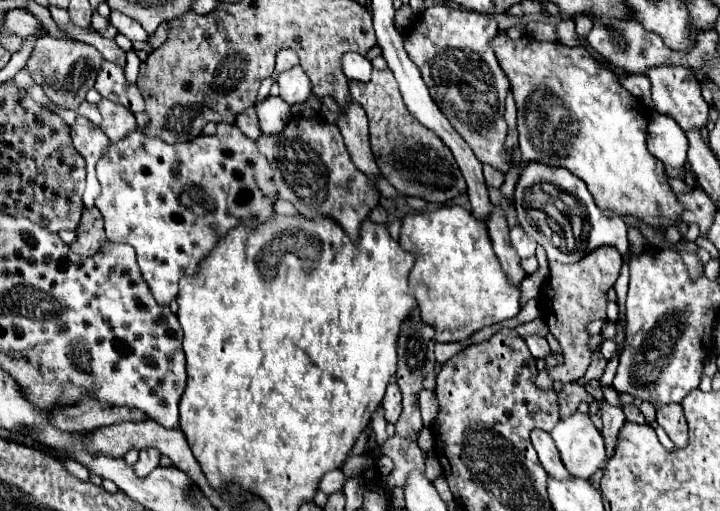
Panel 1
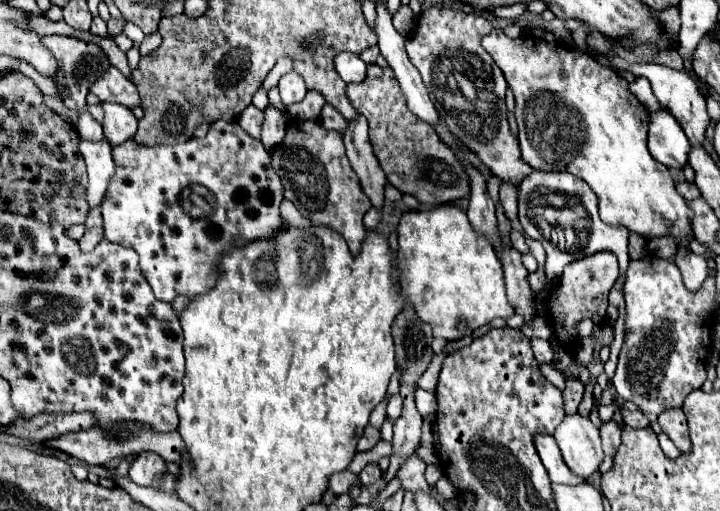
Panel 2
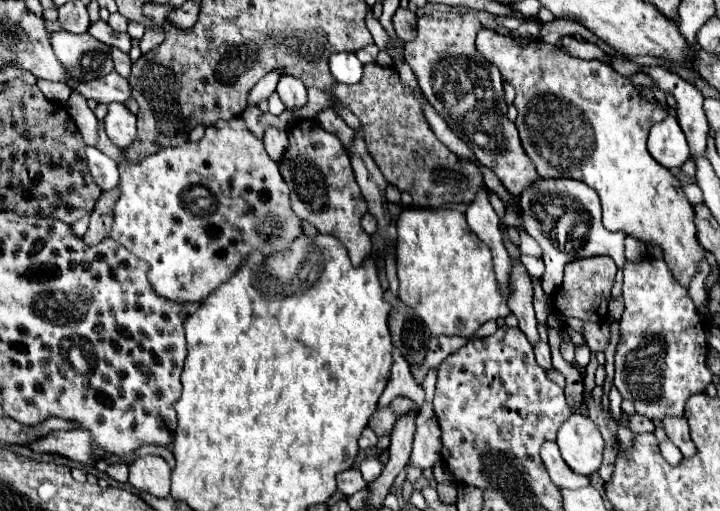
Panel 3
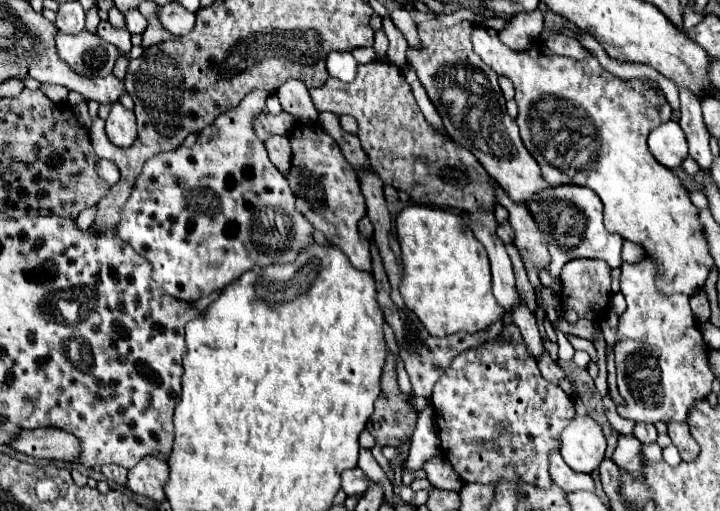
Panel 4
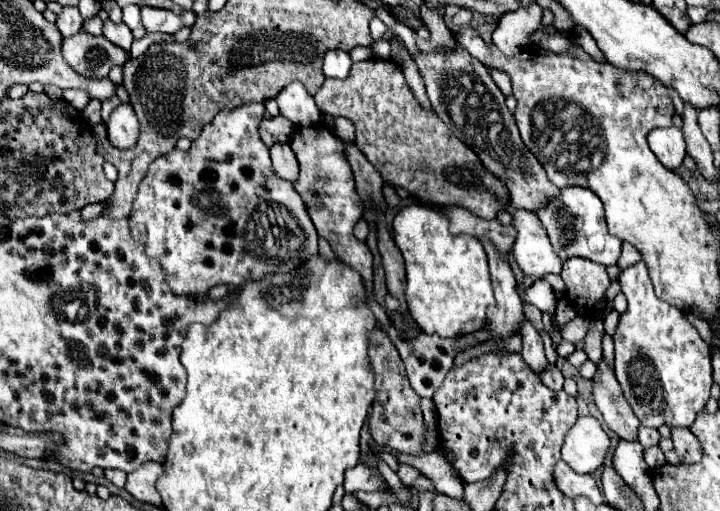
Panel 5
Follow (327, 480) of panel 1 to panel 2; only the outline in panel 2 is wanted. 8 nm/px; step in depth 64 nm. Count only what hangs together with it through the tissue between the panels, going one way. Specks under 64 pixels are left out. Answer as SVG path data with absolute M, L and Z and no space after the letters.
M342 470L342 472L336 472L330 476L330 490L334 494L344 494L344 492L350 492L352 486L358 486L360 484L360 476L358 474L352 474L348 470Z

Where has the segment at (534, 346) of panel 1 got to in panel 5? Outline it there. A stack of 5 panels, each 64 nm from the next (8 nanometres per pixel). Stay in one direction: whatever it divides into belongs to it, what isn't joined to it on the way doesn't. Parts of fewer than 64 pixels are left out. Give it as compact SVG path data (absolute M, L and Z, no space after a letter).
M552 366L552 368L548 368L548 372L544 372L544 376L540 376L540 380L542 380L542 384L546 386L546 388L550 388L550 390L562 390L562 384L564 384L564 376L562 376L562 372L556 368L556 366Z

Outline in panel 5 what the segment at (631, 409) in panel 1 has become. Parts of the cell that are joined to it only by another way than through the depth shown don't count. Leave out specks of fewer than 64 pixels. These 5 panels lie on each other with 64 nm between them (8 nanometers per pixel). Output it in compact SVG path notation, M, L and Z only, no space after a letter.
M640 426L638 442L640 442L644 448L658 446L658 442L660 442L660 434L658 434L658 430L652 430L652 428L644 428L644 426Z

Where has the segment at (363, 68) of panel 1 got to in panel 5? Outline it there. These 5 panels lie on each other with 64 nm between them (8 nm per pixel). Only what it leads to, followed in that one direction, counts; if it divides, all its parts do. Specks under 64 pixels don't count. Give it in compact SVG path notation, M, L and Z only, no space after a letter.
M328 50L324 54L324 64L322 64L324 76L344 78L344 76L348 76L350 66L352 66L352 60L350 60L348 52L344 52L344 50Z

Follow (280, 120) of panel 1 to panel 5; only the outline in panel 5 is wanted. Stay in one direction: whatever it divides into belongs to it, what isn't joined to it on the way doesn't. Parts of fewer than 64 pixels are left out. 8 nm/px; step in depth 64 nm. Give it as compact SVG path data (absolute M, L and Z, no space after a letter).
M274 144L270 148L270 156L272 156L274 172L282 180L288 180L288 182L298 180L298 160L296 160L296 156L288 144Z

